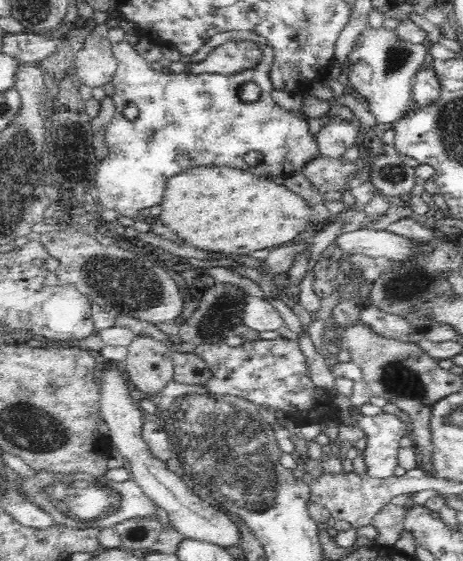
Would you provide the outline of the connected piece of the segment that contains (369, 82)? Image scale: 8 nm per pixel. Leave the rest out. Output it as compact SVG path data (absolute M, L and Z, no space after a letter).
M367 26L363 32L358 36L357 43L353 50L348 55L348 80L363 94L363 97L369 101L367 104L371 114L376 117L381 124L397 123L397 120L414 109L412 102L412 84L415 74L424 69L423 63L429 52L429 44L412 44L409 42L403 43L399 41L392 30L381 27L380 29L373 29Z

